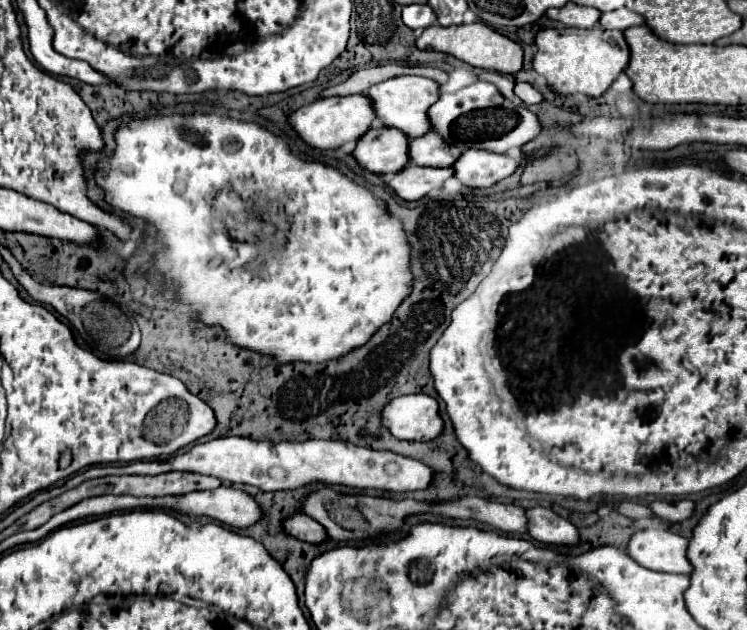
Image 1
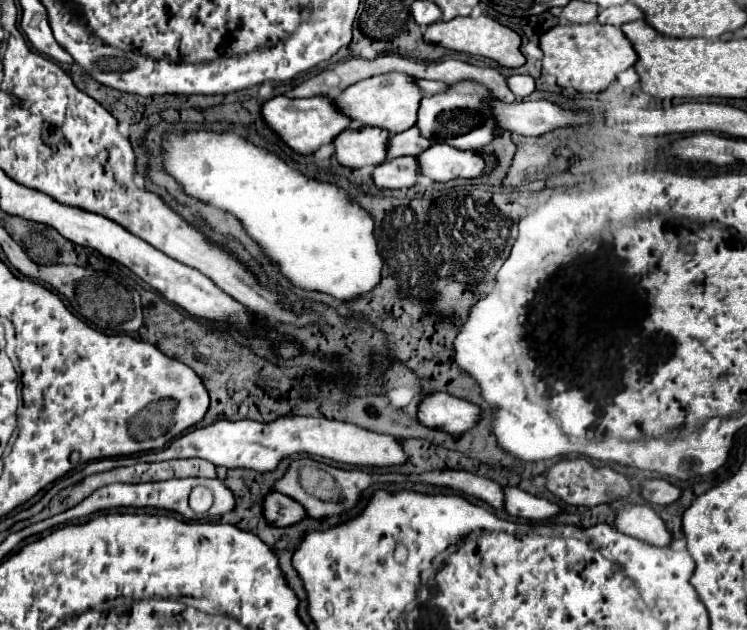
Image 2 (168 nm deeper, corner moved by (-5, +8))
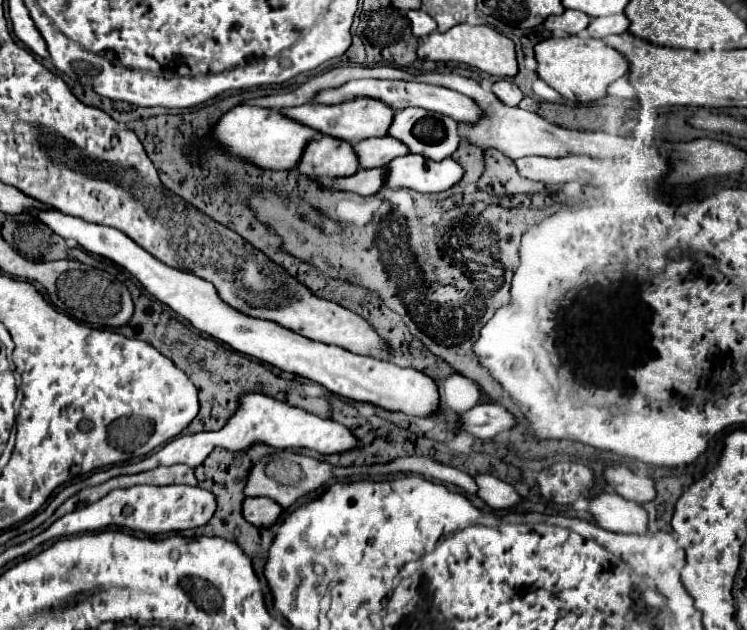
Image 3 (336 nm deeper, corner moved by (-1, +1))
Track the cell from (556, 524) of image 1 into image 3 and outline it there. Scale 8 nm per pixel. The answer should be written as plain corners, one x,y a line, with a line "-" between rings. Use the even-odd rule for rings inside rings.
476,475
476,483
480,485
478,497
482,501
486,501
486,505
490,505
496,511
512,509
524,501
512,485
496,479
494,475

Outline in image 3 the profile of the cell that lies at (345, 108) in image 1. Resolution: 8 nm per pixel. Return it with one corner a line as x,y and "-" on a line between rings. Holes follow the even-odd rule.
238,105
222,115
222,119
216,123
212,137
232,155
238,155
246,161
252,161
258,167
264,169
294,169
302,155
304,147
320,135
316,129
310,129
302,123
292,121
284,113
276,109
256,107
256,105

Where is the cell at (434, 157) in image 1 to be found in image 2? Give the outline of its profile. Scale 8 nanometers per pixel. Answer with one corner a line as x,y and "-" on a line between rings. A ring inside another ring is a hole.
412,126
388,140
388,160
398,156
418,156
428,146
432,146
432,142
426,140
416,126

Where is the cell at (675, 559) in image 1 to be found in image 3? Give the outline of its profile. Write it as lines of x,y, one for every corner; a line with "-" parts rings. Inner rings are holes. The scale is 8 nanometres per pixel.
600,493
590,501
590,513
596,523
612,533
648,533
648,513
616,493

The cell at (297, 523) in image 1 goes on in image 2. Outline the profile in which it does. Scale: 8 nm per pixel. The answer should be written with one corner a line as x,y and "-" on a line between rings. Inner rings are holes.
280,492
266,494
262,512
264,512
264,518
272,526
292,526
292,524
300,522
306,516
304,508
296,500
288,498
288,496
280,494

